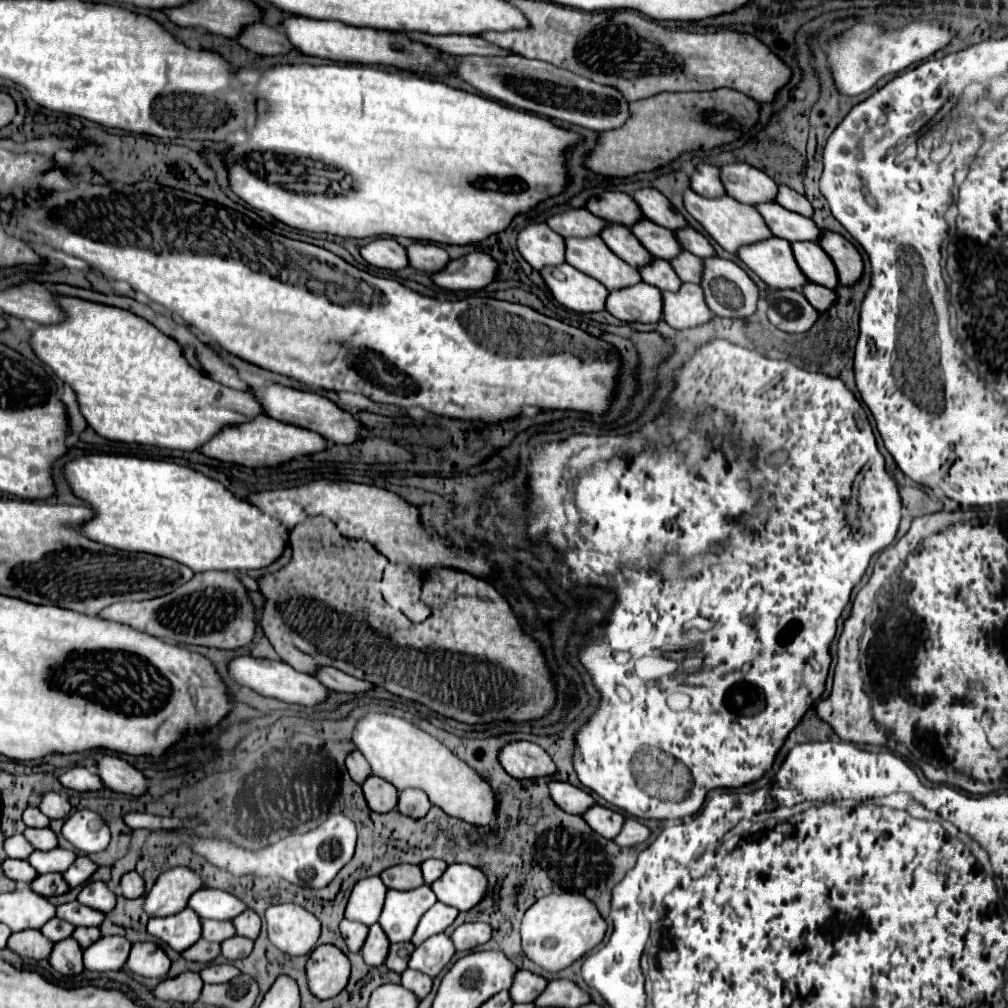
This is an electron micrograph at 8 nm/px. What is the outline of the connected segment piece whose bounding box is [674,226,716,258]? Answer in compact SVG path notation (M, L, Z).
M688 226L688 228L678 228L678 230L674 232L674 236L676 236L678 244L680 244L684 250L688 250L688 252L700 256L700 258L716 254L714 248L710 246L710 242L708 242L700 232L696 232L696 230L690 228L690 226Z

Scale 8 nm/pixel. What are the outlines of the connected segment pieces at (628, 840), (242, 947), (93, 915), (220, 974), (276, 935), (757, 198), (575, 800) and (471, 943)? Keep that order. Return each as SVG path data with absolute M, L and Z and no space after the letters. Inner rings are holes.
M628 816L624 820L624 824L622 824L620 834L614 838L614 842L620 844L620 846L634 846L634 844L644 842L648 838L648 834L650 834L650 830L640 820L636 820L633 816Z
M232 936L232 938L228 938L228 940L222 942L222 956L226 960L234 962L234 960L246 958L252 952L252 946L254 946L252 940L242 938L242 936Z
M68 902L56 906L56 918L62 918L74 926L98 926L104 920L104 914L78 902Z
M212 964L206 966L200 976L206 984L220 984L220 982L230 982L232 978L236 978L240 974L240 970L232 964Z
M296 904L270 906L264 912L268 940L288 956L304 956L316 948L320 922L308 910Z
M744 162L720 166L720 180L726 194L744 204L772 202L776 196L776 182L762 170Z
M550 780L548 790L552 800L568 814L584 814L586 808L590 808L594 802L594 798L588 792L560 780Z
M472 922L472 924L458 926L450 938L452 938L456 952L464 952L464 950L474 950L474 948L486 944L488 936L490 936L488 924Z

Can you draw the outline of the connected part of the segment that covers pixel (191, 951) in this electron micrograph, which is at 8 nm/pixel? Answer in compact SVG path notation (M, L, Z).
M200 938L196 944L192 944L190 948L186 948L182 952L182 958L190 960L190 962L210 964L210 962L214 962L214 958L218 954L220 954L220 944L212 944L212 942L206 942L206 940Z

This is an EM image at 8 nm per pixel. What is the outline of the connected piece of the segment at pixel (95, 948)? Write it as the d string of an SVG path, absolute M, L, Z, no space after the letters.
M108 936L96 940L96 944L84 950L84 968L92 972L120 970L130 954L130 942L120 936Z

